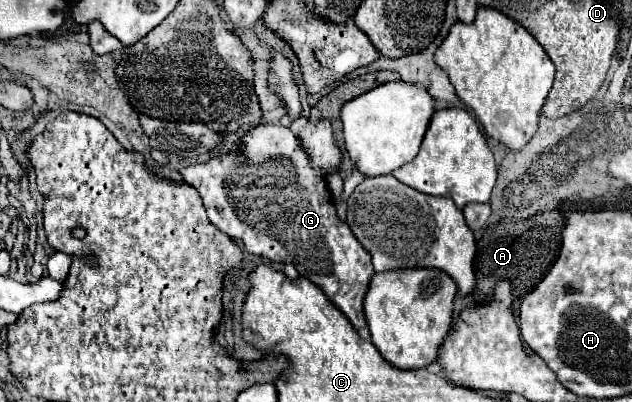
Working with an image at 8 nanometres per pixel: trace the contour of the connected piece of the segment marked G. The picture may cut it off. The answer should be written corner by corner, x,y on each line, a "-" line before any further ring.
257,125
243,133
243,139
239,143
243,145
221,159
211,159
207,163
197,163
181,169
183,179
199,191
209,221
225,235
239,239
251,255
263,255
275,263
293,263
299,275
319,285
325,295
349,317
359,337
369,339
363,299
375,273
371,265
371,255
359,245
349,225
337,217
331,193
325,185
325,177
319,171
311,169
309,157
305,155
297,135
289,127

